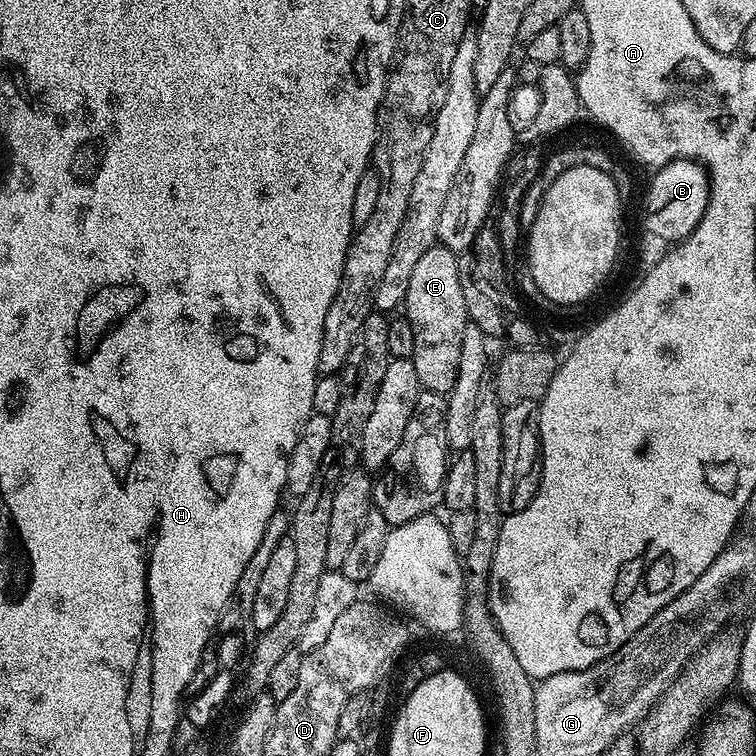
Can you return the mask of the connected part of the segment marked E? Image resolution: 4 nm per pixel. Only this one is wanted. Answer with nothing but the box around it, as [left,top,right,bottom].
[404,246,470,394]

